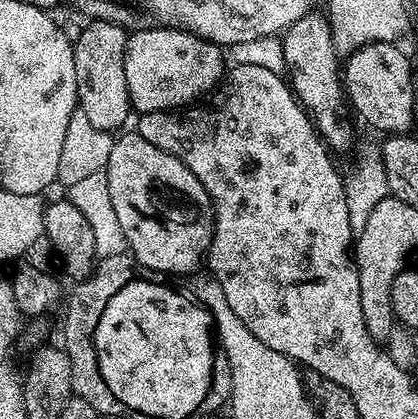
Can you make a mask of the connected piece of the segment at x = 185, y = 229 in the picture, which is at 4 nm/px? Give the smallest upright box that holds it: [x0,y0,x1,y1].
[105,133,215,276]

